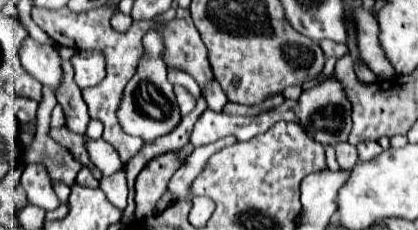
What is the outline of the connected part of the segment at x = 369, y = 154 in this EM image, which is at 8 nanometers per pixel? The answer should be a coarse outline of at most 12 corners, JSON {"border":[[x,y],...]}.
{"border":[[359,143],[359,161],[375,159],[383,149],[379,143]]}

